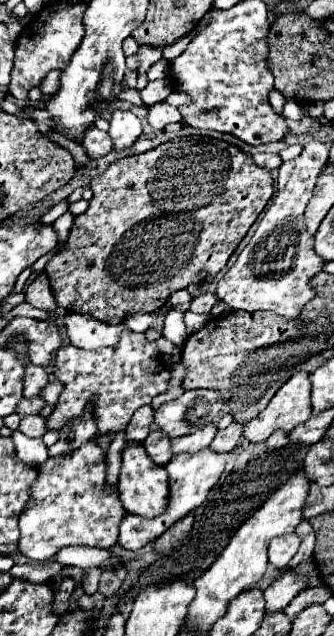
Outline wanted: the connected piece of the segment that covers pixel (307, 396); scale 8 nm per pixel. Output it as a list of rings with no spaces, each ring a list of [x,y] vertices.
[[[297,372],[295,376],[291,376],[291,380],[287,380],[279,390],[277,394],[271,398],[271,402],[267,404],[267,408],[251,422],[245,424],[245,432],[243,436],[249,440],[249,442],[265,442],[273,432],[281,430],[285,434],[289,434],[295,426],[307,422],[311,418],[311,380],[309,380],[309,374],[307,372]]]

